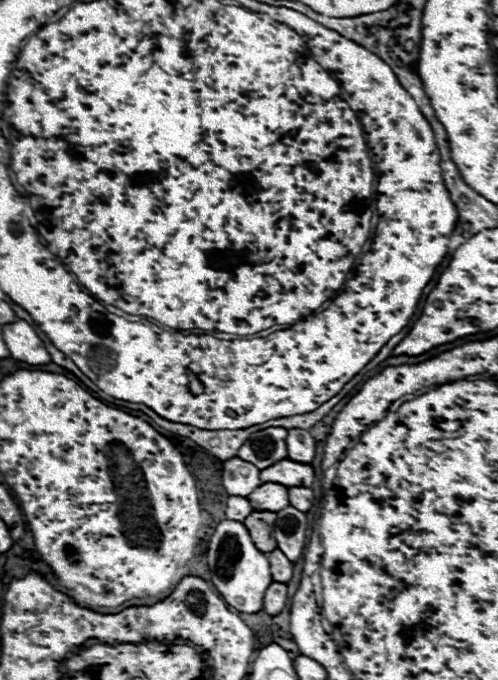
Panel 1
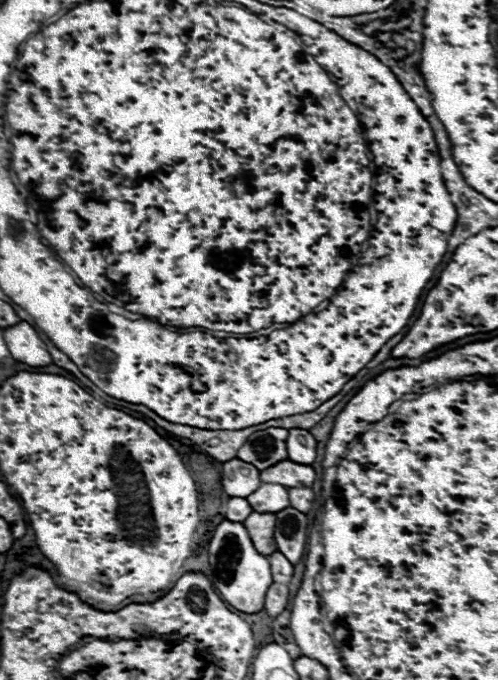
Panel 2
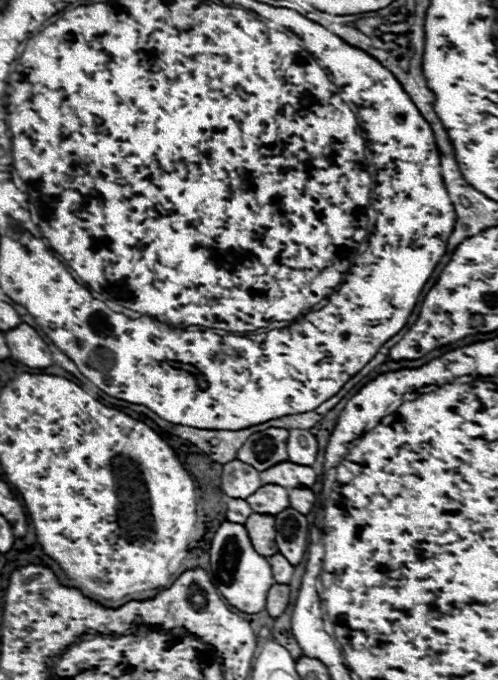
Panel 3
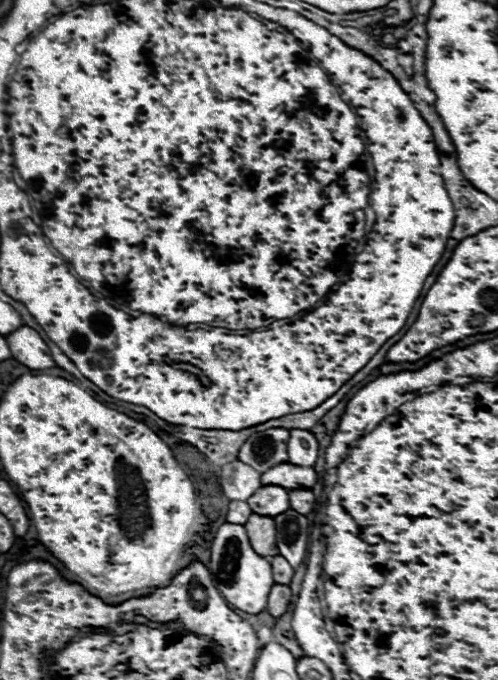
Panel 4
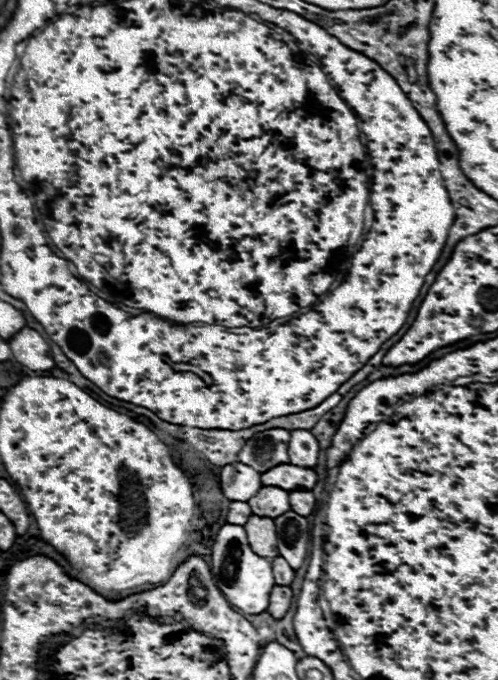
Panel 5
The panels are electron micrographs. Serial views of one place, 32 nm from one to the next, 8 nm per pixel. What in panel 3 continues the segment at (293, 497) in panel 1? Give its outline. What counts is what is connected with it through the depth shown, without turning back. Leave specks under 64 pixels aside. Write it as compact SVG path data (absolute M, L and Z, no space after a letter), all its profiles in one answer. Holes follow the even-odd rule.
M290 488L288 490L290 494L290 506L294 506L294 510L302 512L302 514L308 514L314 506L314 492L310 488Z

